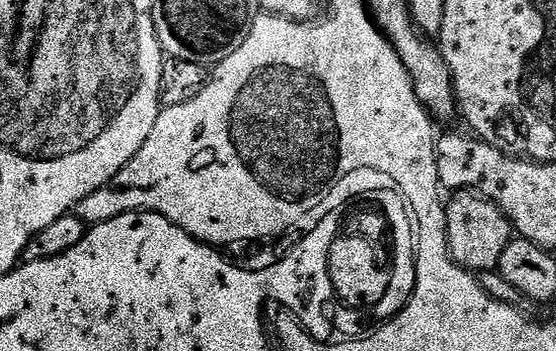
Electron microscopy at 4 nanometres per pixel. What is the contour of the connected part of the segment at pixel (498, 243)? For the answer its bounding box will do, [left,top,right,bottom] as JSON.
[445,191,514,273]

